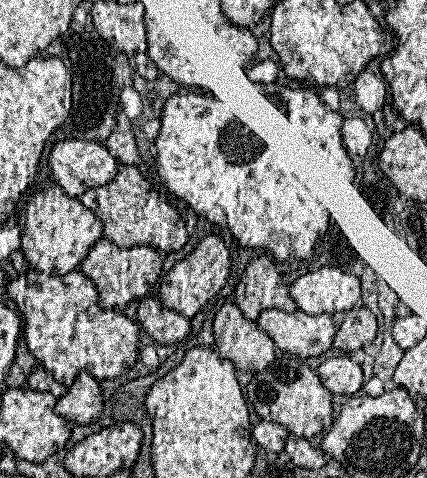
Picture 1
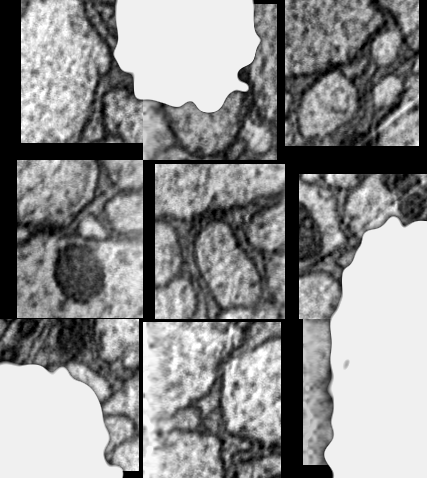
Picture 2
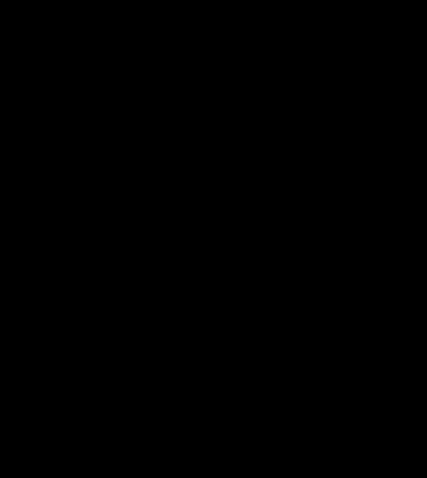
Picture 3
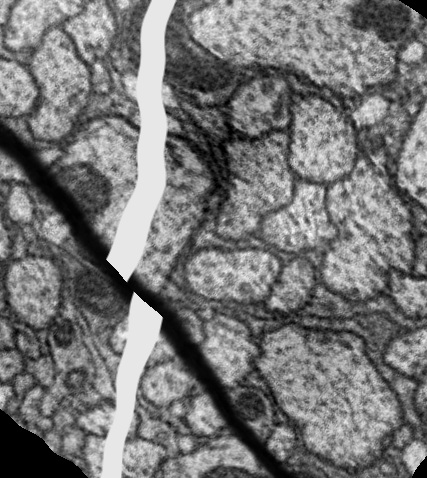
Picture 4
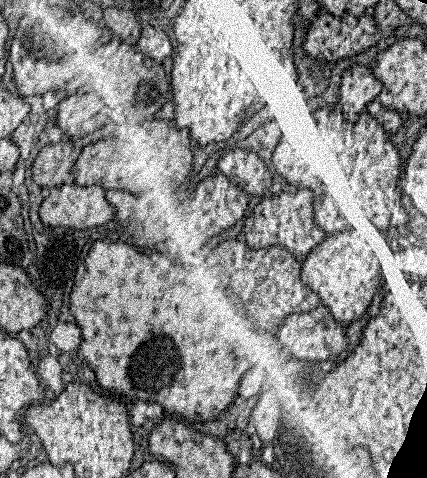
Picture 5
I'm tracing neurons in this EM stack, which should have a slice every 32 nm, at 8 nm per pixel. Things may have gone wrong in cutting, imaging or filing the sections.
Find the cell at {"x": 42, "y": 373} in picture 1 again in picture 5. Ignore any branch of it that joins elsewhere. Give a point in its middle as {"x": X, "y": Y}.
{"x": 391, "y": 121}

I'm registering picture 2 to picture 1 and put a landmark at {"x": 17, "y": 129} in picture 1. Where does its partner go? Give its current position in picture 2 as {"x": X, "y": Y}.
{"x": 272, "y": 23}

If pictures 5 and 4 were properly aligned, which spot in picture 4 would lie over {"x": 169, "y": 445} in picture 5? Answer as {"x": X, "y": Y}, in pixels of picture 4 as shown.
{"x": 48, "y": 116}

